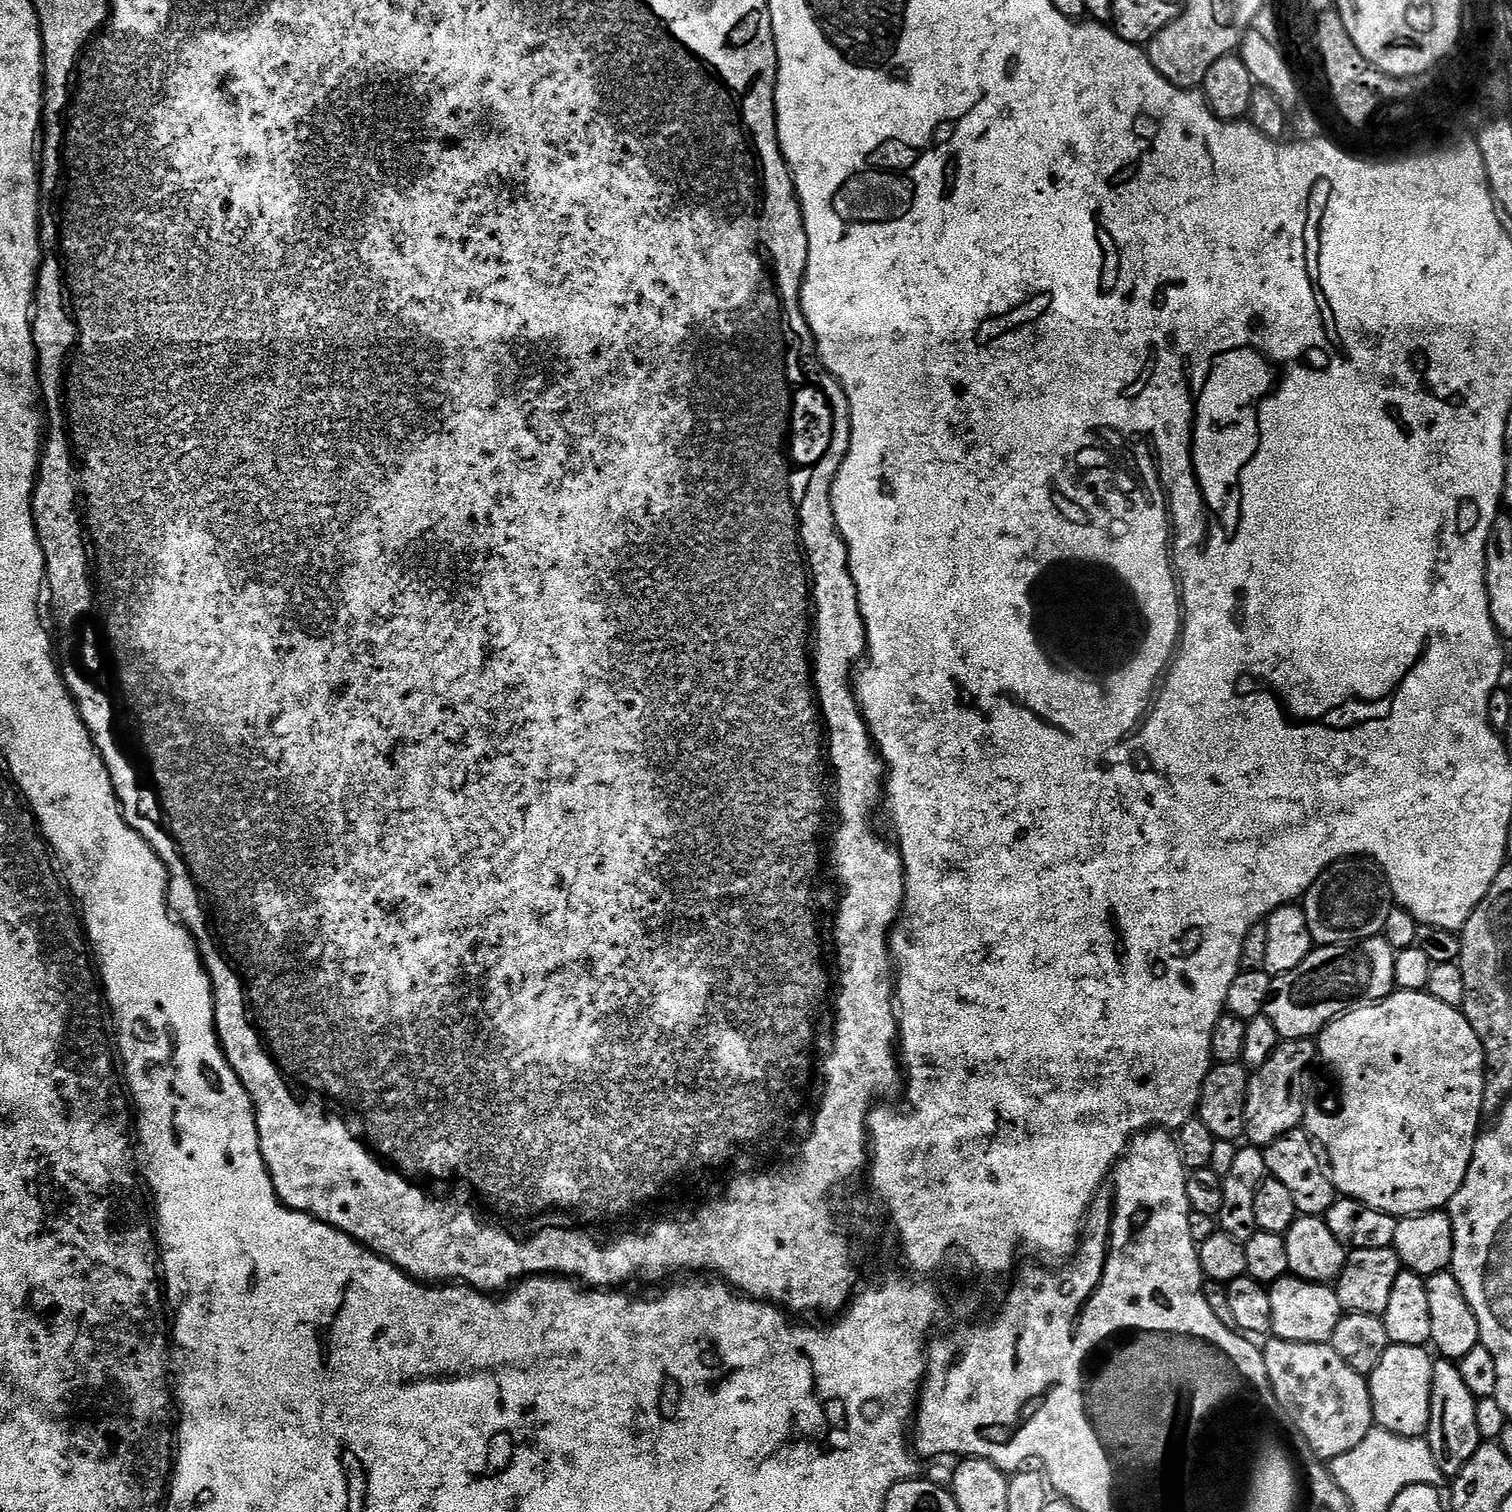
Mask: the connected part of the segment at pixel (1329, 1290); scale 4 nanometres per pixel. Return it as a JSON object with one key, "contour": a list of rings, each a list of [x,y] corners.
{"contour":[[[1291,1274],[1275,1280],[1267,1289],[1270,1298],[1271,1335],[1286,1342],[1314,1342],[1326,1344],[1331,1341],[1334,1326],[1338,1326],[1342,1309],[1335,1287],[1316,1284]]]}

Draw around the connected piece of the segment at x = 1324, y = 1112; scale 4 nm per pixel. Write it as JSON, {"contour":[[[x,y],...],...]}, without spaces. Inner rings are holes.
{"contour":[[[1396,990],[1385,1000],[1378,1000],[1375,1004],[1359,1005],[1328,1023],[1318,1037],[1318,1053],[1324,1063],[1332,1068],[1335,1079],[1338,1081],[1338,1088],[1340,1084],[1340,1093],[1332,1100],[1336,1108],[1320,1108],[1317,1112],[1305,1111],[1303,1127],[1323,1151],[1324,1148],[1328,1151],[1327,1163],[1330,1165],[1332,1186],[1337,1193],[1350,1200],[1360,1200],[1366,1206],[1374,1206],[1397,1218],[1447,1209],[1448,1203],[1452,1201],[1454,1194],[1458,1194],[1466,1178],[1466,1170],[1470,1170],[1470,1158],[1474,1154],[1476,1137],[1482,1131],[1480,1116],[1482,1117],[1484,1112],[1484,1073],[1486,1071],[1484,1051],[1478,1034],[1474,1034],[1463,1011],[1446,1006],[1446,1002],[1438,1002],[1438,998],[1429,996],[1427,991]]]}

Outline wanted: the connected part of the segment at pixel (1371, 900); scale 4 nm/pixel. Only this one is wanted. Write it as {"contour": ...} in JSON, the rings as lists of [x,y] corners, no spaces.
{"contour":[[[1367,858],[1339,860],[1329,866],[1302,897],[1313,945],[1353,944],[1381,935],[1394,906],[1384,869]]]}

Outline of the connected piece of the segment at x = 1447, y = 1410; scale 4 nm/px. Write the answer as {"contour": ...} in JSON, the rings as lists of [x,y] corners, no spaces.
{"contour":[[[1443,1358],[1432,1365],[1432,1389],[1430,1390],[1430,1426],[1427,1441],[1430,1454],[1434,1454],[1434,1462],[1438,1462],[1438,1470],[1442,1470],[1445,1478],[1460,1473],[1462,1466],[1474,1458],[1474,1450],[1482,1443],[1478,1434],[1478,1421],[1474,1415],[1477,1398],[1470,1394],[1465,1380],[1460,1373],[1459,1363]]]}

